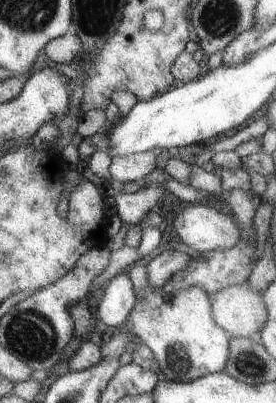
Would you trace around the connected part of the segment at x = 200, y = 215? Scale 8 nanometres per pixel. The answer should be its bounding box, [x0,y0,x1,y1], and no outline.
[173,205,243,255]

